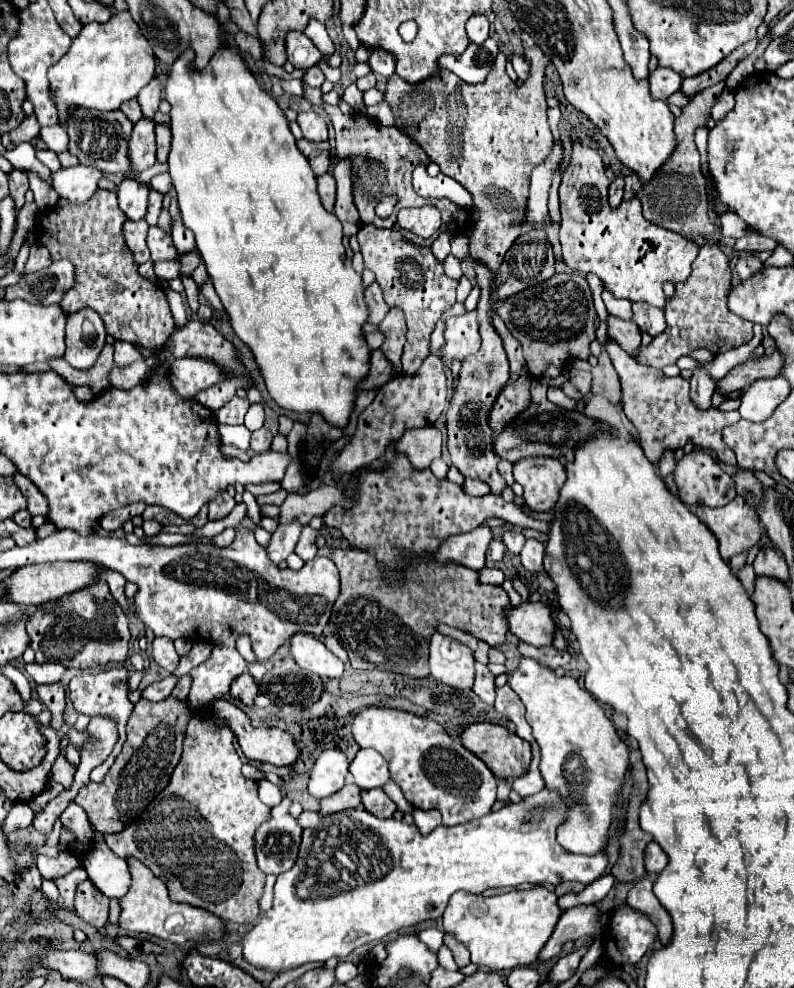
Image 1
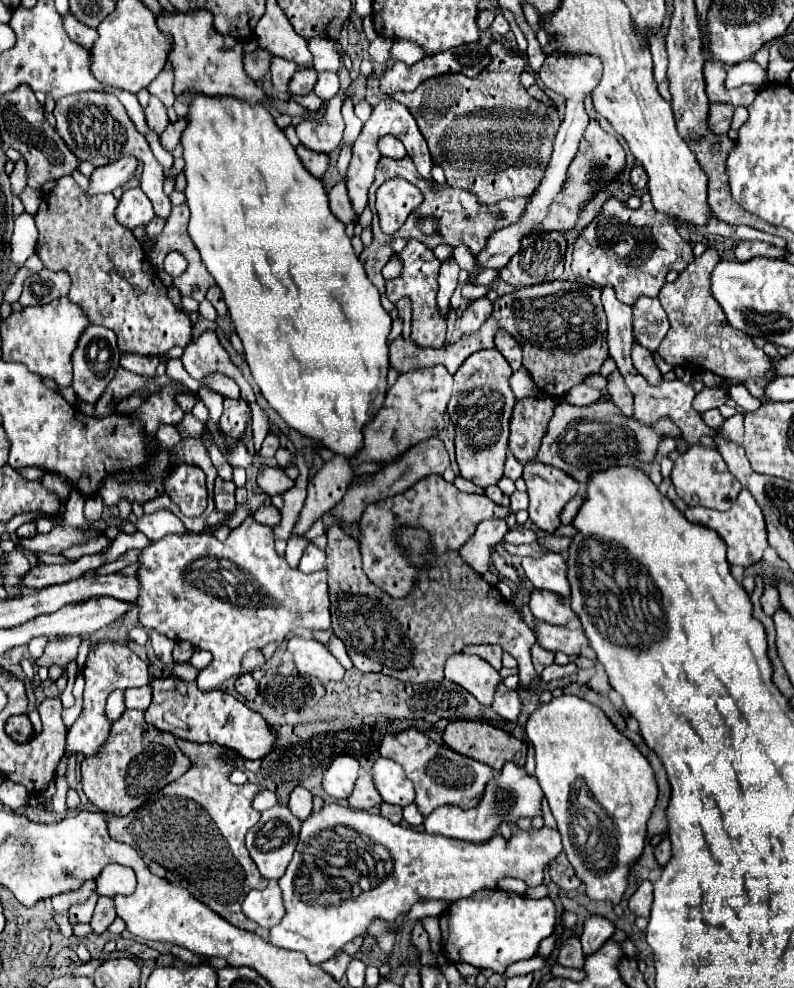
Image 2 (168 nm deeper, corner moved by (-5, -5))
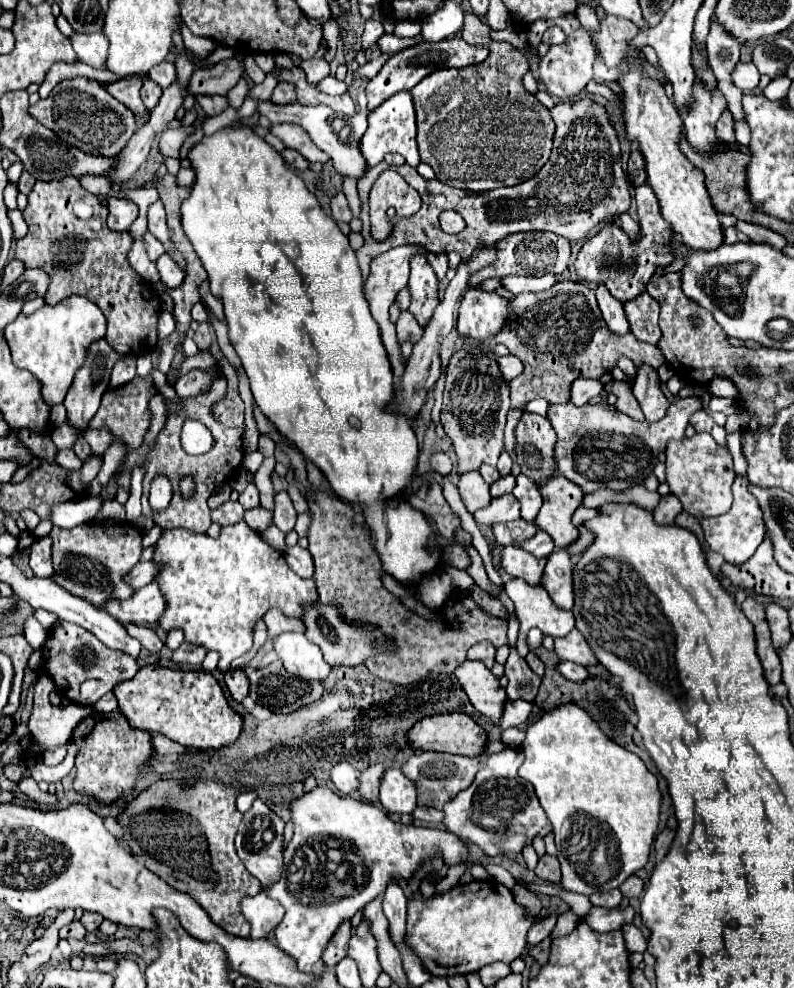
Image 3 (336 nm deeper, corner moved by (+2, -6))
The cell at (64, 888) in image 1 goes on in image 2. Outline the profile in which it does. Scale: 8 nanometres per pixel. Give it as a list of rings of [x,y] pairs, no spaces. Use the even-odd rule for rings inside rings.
[[[94,891],[94,893],[88,897],[88,901],[78,903],[78,905],[72,905],[72,909],[68,911],[68,913],[70,913],[70,923],[76,923],[76,921],[80,921],[80,923],[88,923],[90,917],[92,917],[96,899],[98,899],[98,893]]]

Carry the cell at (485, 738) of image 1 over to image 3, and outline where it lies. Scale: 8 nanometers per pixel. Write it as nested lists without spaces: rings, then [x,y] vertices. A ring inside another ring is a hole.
[[[451,712],[451,714],[435,714],[431,718],[421,718],[409,732],[407,742],[415,750],[433,750],[433,752],[449,752],[461,756],[479,756],[487,746],[487,736],[481,726],[477,726],[467,714]]]

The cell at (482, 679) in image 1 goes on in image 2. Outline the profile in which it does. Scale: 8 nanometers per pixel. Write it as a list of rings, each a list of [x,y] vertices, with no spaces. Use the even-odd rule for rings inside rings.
[[[504,683],[498,685],[498,689],[494,691],[494,701],[492,701],[492,711],[498,713],[500,717],[504,717],[506,721],[514,721],[520,713],[520,699],[518,693],[514,689],[508,689]]]

